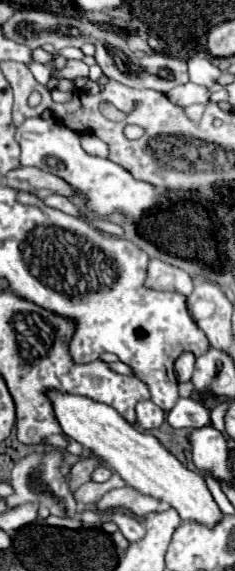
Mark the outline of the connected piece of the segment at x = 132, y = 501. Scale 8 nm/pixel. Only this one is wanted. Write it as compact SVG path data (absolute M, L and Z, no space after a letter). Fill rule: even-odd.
M121 487L121 489L111 489L109 493L105 493L97 507L101 511L109 511L109 509L117 509L117 507L125 507L129 511L133 511L137 517L145 517L147 513L159 511L161 509L161 501L155 497L147 497L139 491L135 491L133 487Z

